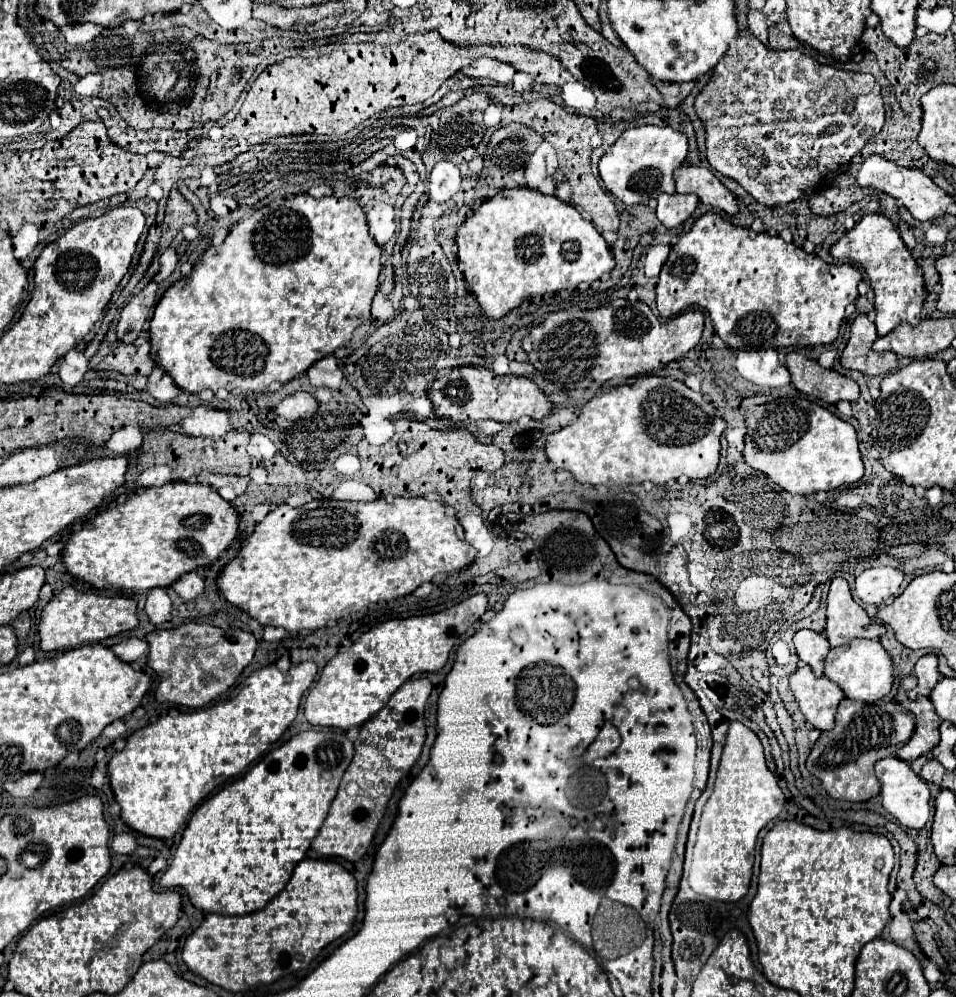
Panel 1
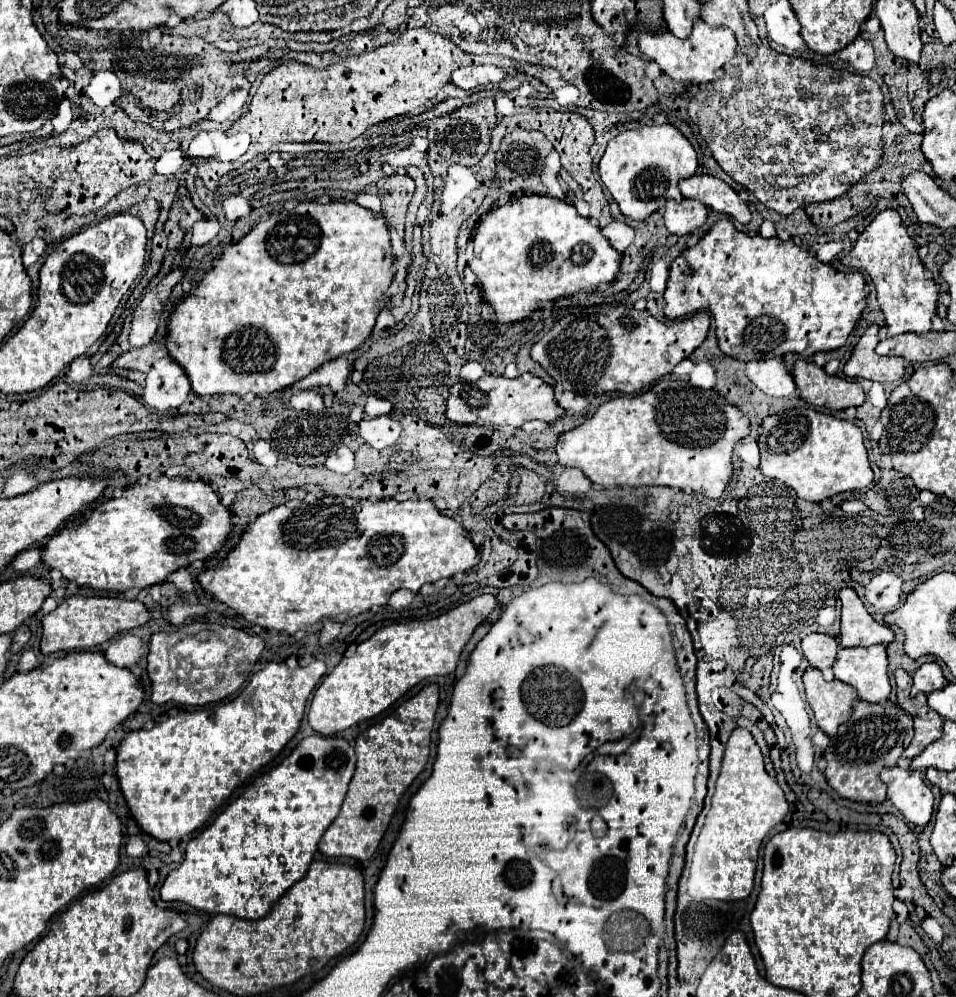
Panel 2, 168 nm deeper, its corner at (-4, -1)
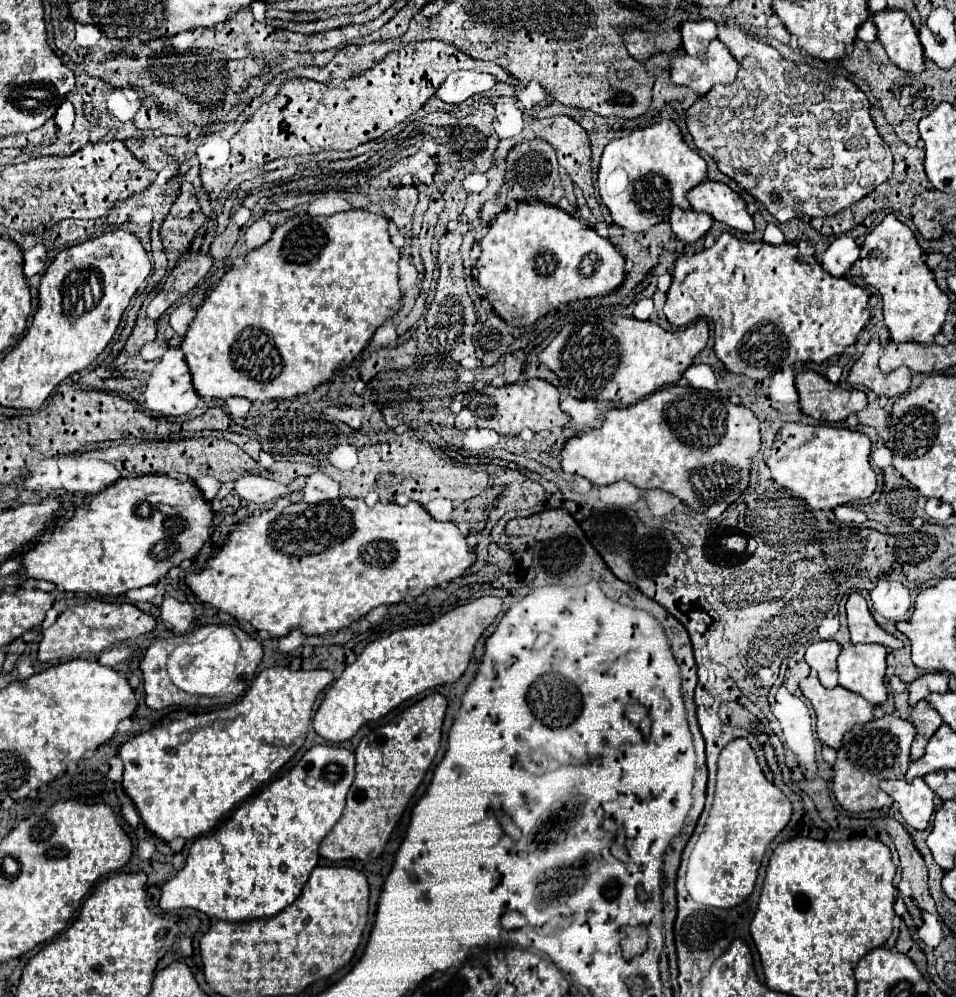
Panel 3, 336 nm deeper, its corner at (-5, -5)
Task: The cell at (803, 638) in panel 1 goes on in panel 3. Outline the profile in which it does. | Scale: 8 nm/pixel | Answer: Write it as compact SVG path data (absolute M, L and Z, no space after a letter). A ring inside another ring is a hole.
M832 640L814 642L806 650L806 662L818 674L824 688L838 686L838 670L836 670L838 654L840 654L840 644Z

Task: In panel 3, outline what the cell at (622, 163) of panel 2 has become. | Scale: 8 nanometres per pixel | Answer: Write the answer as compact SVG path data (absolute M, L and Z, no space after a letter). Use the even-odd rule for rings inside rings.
M672 120L634 130L624 138L612 140L602 154L598 170L598 190L612 214L614 224L630 232L644 232L658 222L666 222L672 206L688 210L686 192L706 176L706 162L682 138Z

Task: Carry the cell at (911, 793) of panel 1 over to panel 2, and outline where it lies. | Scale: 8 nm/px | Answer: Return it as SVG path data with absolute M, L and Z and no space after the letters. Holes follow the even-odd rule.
M905 768L881 770L881 780L887 784L887 798L895 808L917 826L925 826L933 816L933 792L923 780L923 772Z

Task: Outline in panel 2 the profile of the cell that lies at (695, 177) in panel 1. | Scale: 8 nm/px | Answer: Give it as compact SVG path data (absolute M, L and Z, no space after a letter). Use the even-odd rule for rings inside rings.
M695 174L687 180L681 180L679 188L685 198L699 200L713 212L727 214L733 220L737 220L739 224L749 224L749 220L751 220L751 212L749 212L747 204L721 178L715 178L709 174L701 174L701 176Z

